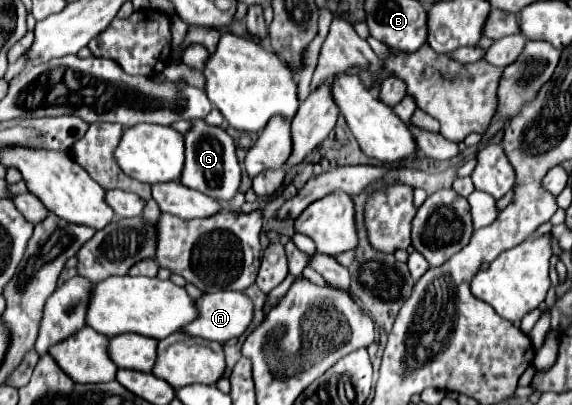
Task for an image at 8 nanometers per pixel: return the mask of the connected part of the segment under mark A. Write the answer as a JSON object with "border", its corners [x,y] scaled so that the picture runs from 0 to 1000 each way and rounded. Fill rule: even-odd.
{"border":[[[381,719],[357,723],[343,738],[346,783],[318,807],[318,822],[371,842],[399,842],[420,832],[441,793],[441,743],[427,723]]]}

